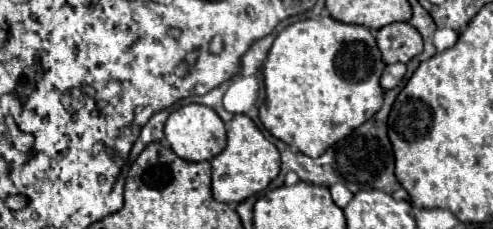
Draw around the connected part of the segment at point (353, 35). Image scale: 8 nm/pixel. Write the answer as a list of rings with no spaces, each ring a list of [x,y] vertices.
[[[321,16],[317,20],[307,18],[289,24],[275,38],[263,64],[267,98],[263,106],[259,106],[259,118],[275,138],[289,146],[297,146],[299,152],[309,158],[319,158],[329,146],[359,128],[381,108],[383,90],[379,86],[379,76],[383,68],[385,64],[381,60],[381,52],[365,26],[343,24],[331,16]]]

